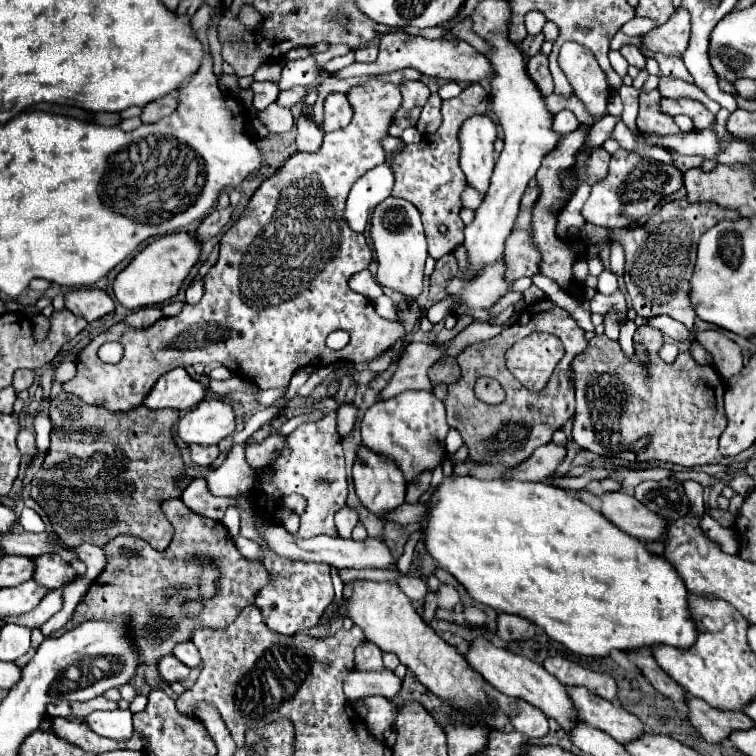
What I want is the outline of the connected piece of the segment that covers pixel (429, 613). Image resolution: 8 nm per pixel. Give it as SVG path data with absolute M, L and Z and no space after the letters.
M428 593L426 595L426 603L424 603L424 615L422 615L426 623L430 623L430 619L436 613L436 609L438 609L438 597L436 597L436 593Z

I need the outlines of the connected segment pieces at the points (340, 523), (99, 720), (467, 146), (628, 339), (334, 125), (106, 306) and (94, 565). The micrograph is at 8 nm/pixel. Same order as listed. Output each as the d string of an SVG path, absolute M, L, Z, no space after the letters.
M340 509L340 511L336 511L334 523L336 523L338 535L340 535L342 539L350 539L350 533L352 533L354 525L358 523L358 513L356 513L356 509Z
M124 709L116 711L94 711L86 717L88 727L108 739L116 741L126 741L132 735L132 713Z
M474 115L460 129L460 167L468 185L486 195L494 169L496 123L486 115Z
M626 321L622 327L620 327L620 347L624 349L624 355L626 357L632 357L632 353L634 353L634 345L632 345L632 337L634 337L634 333L636 333L636 325L634 325L634 321Z
M342 93L328 95L326 103L324 103L324 121L322 121L324 133L346 127L351 122L352 115L353 111L348 105L346 95L342 95Z
M80 289L80 291L66 293L66 307L74 315L84 317L90 323L90 321L102 319L108 313L114 313L116 303L102 289Z
M84 543L84 545L76 547L74 553L86 563L86 567L88 567L86 569L86 577L90 581L95 581L103 571L106 562L102 549L90 543Z

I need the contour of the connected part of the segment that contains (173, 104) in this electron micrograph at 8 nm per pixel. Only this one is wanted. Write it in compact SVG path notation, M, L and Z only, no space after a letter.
M166 95L164 99L156 99L144 107L142 121L144 123L156 123L162 117L172 115L176 111L176 107L178 107L178 97L174 97L174 95Z

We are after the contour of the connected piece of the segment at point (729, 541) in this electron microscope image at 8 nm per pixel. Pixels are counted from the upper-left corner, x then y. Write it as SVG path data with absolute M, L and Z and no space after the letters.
M704 513L700 517L700 529L702 533L714 541L724 553L730 553L730 555L738 555L738 539L736 539L736 533L734 529L728 529L728 527L722 527L718 521L714 521L708 513Z

